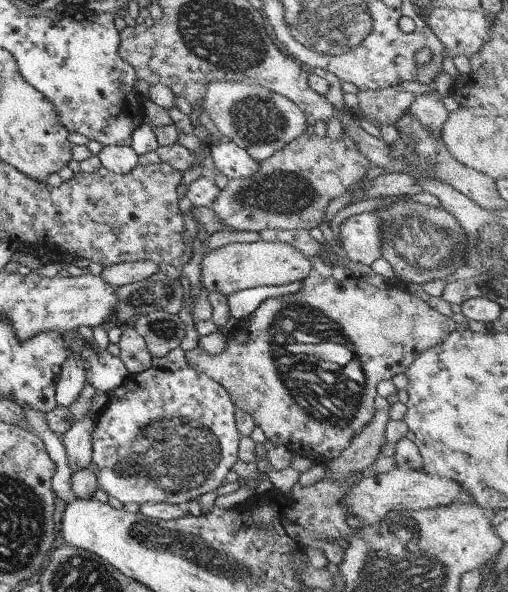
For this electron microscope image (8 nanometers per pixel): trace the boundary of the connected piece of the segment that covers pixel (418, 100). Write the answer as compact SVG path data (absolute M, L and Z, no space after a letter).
M437 93L415 94L414 97L407 111L418 119L423 127L427 127L435 139L439 139L441 126L448 114L443 107L441 97L437 97Z

